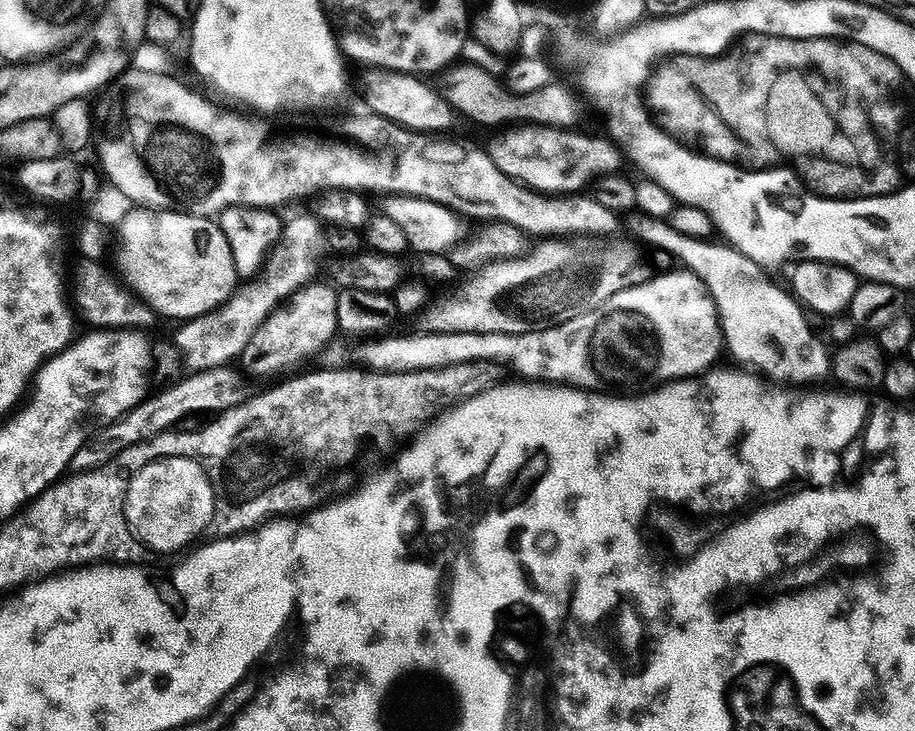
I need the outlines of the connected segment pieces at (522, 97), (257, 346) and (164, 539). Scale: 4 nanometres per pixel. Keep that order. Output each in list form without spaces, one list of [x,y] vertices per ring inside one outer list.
[[[453,62],[435,77],[434,87],[443,100],[452,107],[453,113],[465,116],[476,124],[500,124],[496,126],[515,126],[517,124],[546,124],[555,128],[572,128],[576,120],[576,100],[557,82],[551,82],[528,94],[510,93],[505,85],[490,72],[476,64]]]
[[[328,282],[316,283],[303,284],[297,292],[287,296],[268,315],[266,322],[262,322],[258,330],[254,330],[254,338],[250,338],[250,342],[238,357],[245,373],[253,377],[268,376],[271,372],[278,372],[306,356],[313,357],[321,348],[333,341],[335,336],[332,335],[337,335],[338,332],[336,327],[337,289]]]
[[[164,456],[147,463],[131,477],[124,496],[129,526],[145,547],[158,552],[191,545],[211,525],[214,507],[214,490],[204,468],[196,460],[181,456]]]

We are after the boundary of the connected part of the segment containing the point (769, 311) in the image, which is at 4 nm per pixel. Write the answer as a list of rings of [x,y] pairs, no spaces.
[[[632,210],[623,217],[622,228],[634,239],[669,252],[674,259],[684,263],[681,265],[687,271],[698,274],[712,295],[720,319],[722,344],[727,355],[729,352],[736,359],[733,361],[757,370],[771,381],[783,382],[788,386],[804,386],[800,384],[829,375],[830,352],[824,349],[825,341],[820,341],[812,333],[800,301],[787,287],[779,288],[764,273],[767,271],[761,264],[746,258],[746,254],[727,242],[711,244],[711,239],[679,233],[663,216]]]

